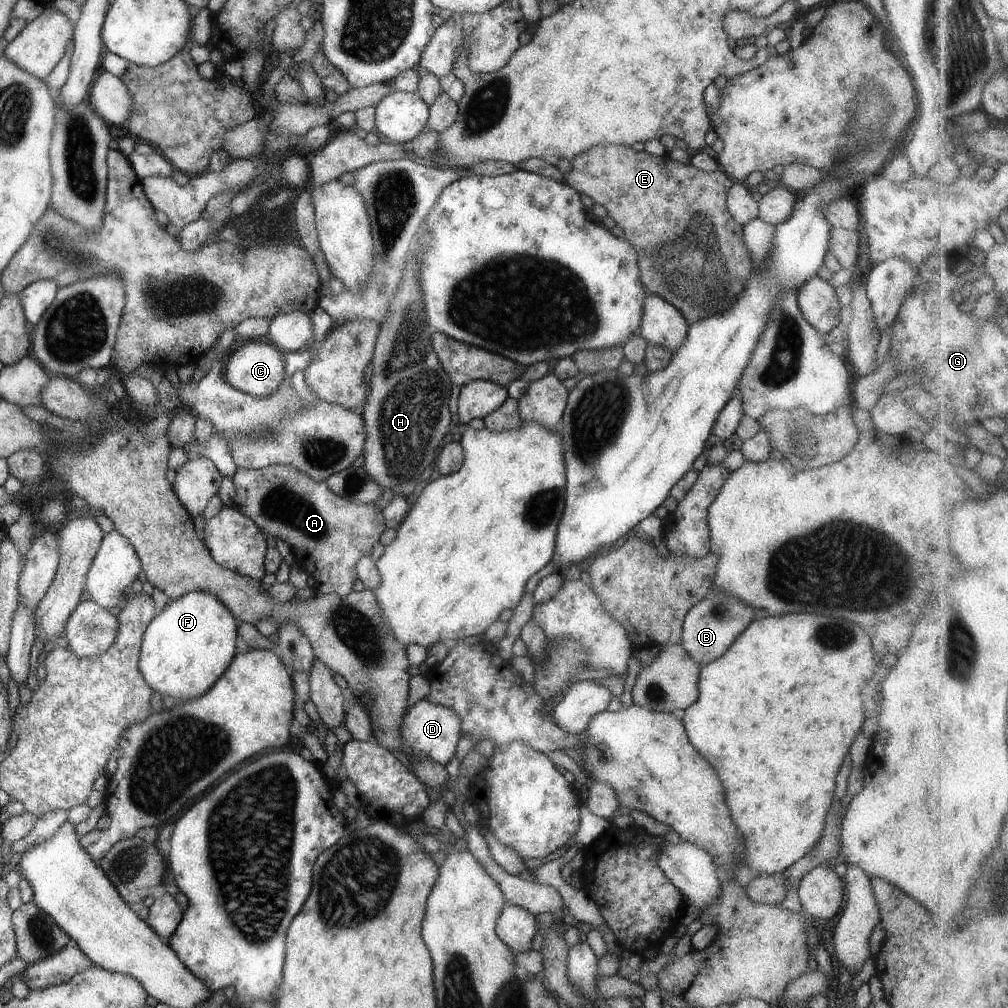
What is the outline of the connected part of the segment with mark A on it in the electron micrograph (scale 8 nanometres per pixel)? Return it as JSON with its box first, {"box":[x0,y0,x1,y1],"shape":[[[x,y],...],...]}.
{"box":[233,464,387,596],"shape":[[[270,464],[265,468],[240,468],[233,475],[235,486],[234,507],[248,516],[263,531],[277,541],[287,542],[291,547],[296,563],[301,565],[317,583],[316,592],[346,596],[353,592],[357,580],[356,564],[364,554],[371,554],[374,544],[387,528],[383,512],[374,503],[360,504],[337,496],[328,488],[326,480],[312,480],[292,464]]]}

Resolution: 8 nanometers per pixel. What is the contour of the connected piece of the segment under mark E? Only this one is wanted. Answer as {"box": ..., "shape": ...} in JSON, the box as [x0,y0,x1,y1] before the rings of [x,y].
{"box":[564,144,754,324],"shape":[[[612,144],[592,146],[592,148],[586,150],[584,154],[578,154],[578,156],[571,161],[571,164],[572,170],[564,175],[565,184],[572,186],[579,194],[586,194],[594,200],[595,203],[602,205],[606,211],[608,211],[608,216],[612,216],[612,218],[616,220],[616,224],[622,226],[625,239],[632,244],[632,248],[635,249],[635,253],[638,256],[641,282],[647,293],[656,294],[664,298],[664,300],[668,300],[677,310],[680,310],[687,324],[694,324],[696,320],[702,320],[702,318],[712,316],[712,314],[722,314],[722,312],[726,312],[726,310],[732,306],[732,302],[736,302],[736,298],[740,296],[740,292],[742,292],[744,286],[746,286],[748,276],[752,274],[754,262],[752,262],[750,250],[746,248],[746,244],[744,244],[744,240],[742,240],[743,226],[740,225],[727,210],[726,198],[728,190],[732,188],[734,182],[723,173],[720,168],[715,172],[703,172],[695,168],[691,163],[682,164],[682,162],[672,160],[668,154],[656,157],[645,151],[636,152],[631,146]]]}

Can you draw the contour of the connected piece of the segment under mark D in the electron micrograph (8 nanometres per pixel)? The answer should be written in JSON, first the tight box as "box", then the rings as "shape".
{"box":[399,700,461,766],"shape":[[[420,700],[408,709],[402,726],[399,728],[400,738],[404,740],[402,751],[411,759],[428,758],[442,766],[446,766],[455,756],[457,745],[461,739],[461,721],[454,710],[446,706],[432,704],[428,700]]]}

